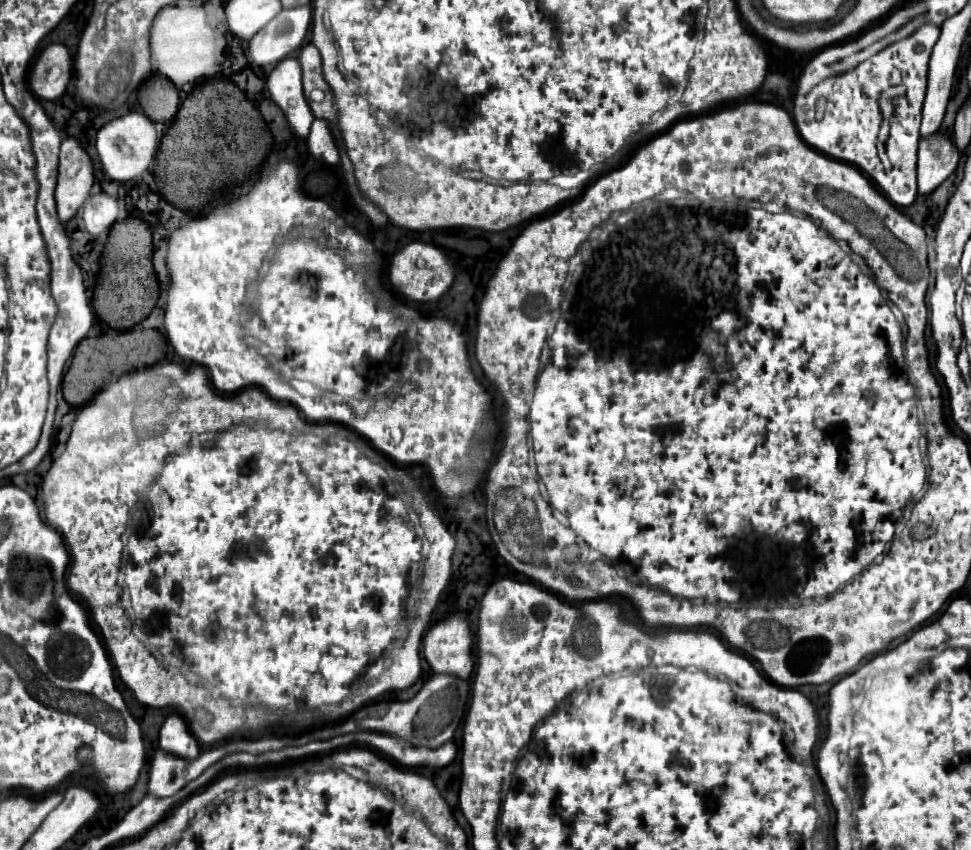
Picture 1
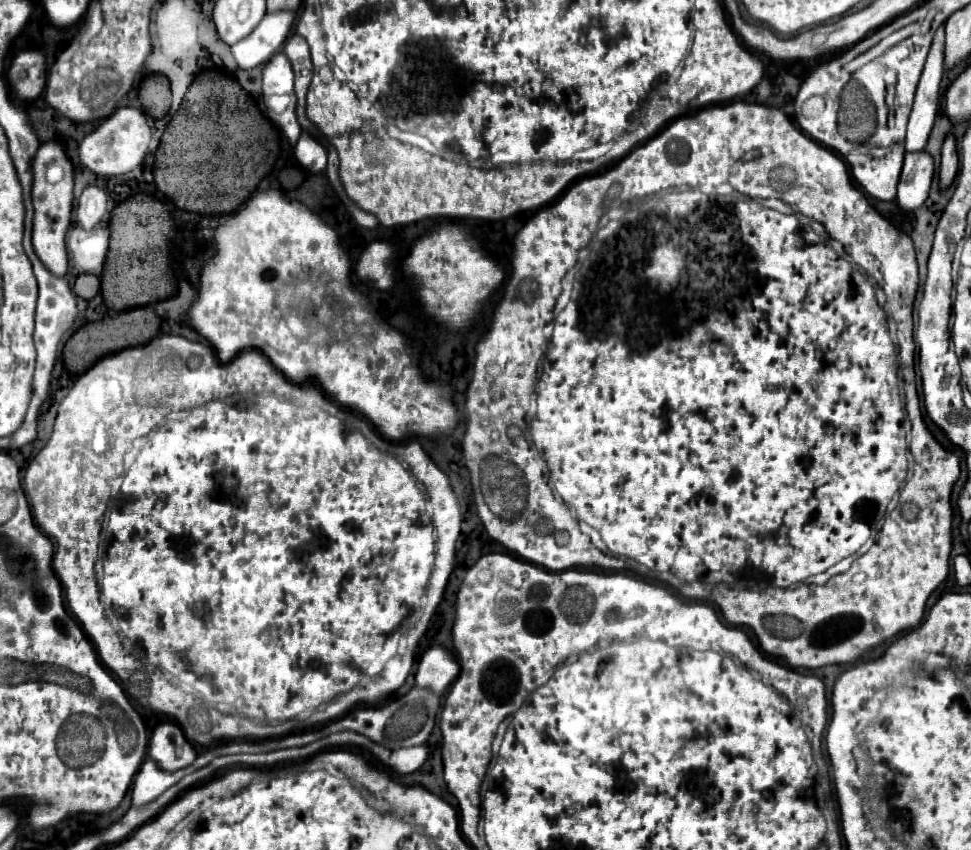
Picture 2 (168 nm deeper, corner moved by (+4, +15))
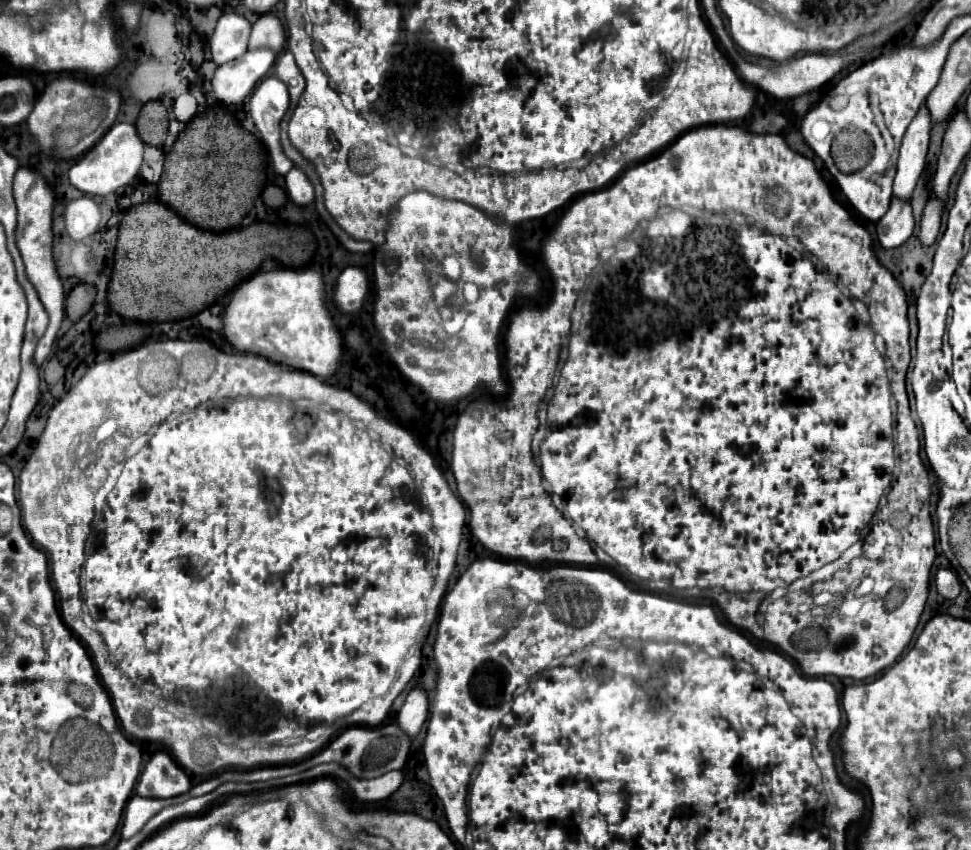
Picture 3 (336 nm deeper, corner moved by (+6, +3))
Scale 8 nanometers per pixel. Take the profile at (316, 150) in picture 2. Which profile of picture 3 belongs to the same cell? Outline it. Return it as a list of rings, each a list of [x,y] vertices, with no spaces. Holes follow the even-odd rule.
[[[293,168],[287,176],[285,176],[285,192],[289,196],[289,200],[295,204],[295,206],[307,206],[313,202],[313,186],[311,182],[307,180],[307,176]]]

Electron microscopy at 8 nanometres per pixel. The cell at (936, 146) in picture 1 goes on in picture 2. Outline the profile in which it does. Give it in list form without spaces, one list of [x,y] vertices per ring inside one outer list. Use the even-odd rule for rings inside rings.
[[[927,150],[905,154],[903,172],[897,186],[897,202],[903,210],[911,212],[927,200],[933,174],[935,174],[935,162]]]

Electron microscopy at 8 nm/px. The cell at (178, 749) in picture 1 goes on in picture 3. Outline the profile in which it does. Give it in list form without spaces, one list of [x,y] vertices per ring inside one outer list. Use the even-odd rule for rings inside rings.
[[[159,750],[145,764],[135,794],[145,798],[175,798],[187,794],[189,788],[191,780],[185,770],[165,750]]]

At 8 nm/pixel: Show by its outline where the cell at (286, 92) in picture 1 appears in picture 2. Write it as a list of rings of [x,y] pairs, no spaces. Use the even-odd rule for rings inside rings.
[[[277,52],[263,68],[263,100],[267,106],[267,116],[277,124],[283,136],[295,146],[301,126],[295,114],[295,92],[293,92],[293,72],[291,62],[283,52]]]

